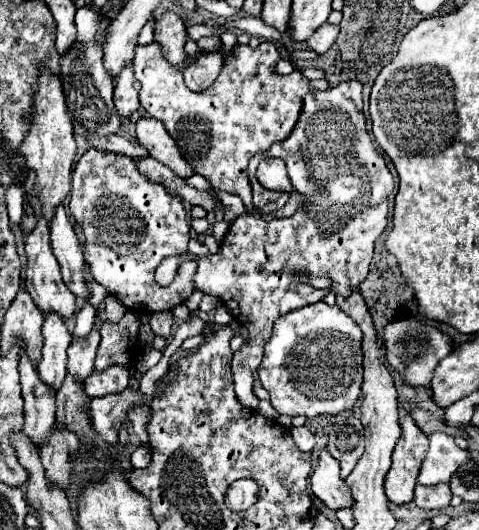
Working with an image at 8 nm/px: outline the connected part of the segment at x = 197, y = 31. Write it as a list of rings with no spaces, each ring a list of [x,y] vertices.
[[[192,25],[192,27],[188,27],[186,29],[188,37],[197,41],[198,38],[203,36],[220,36],[220,33],[224,31],[226,27],[218,27],[218,29],[214,29],[214,27],[206,27],[206,25]]]

